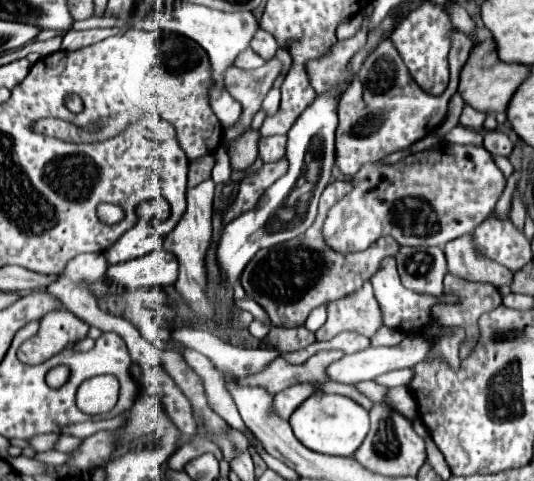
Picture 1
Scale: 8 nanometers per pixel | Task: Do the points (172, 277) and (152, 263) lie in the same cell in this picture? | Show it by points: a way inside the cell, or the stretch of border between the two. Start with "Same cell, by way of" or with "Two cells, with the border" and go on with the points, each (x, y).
Same cell, by way of (161, 273)

